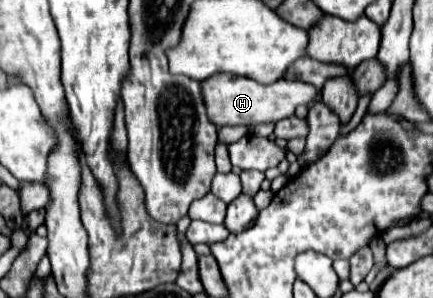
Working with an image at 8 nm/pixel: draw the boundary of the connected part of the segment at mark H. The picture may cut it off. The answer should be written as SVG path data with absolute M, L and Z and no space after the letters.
M215 74L209 80L201 82L205 106L209 120L221 126L251 126L261 122L279 122L295 114L297 106L309 106L317 100L319 90L313 84L305 84L301 80L277 80L273 84L261 84L251 78L235 76L235 74Z

